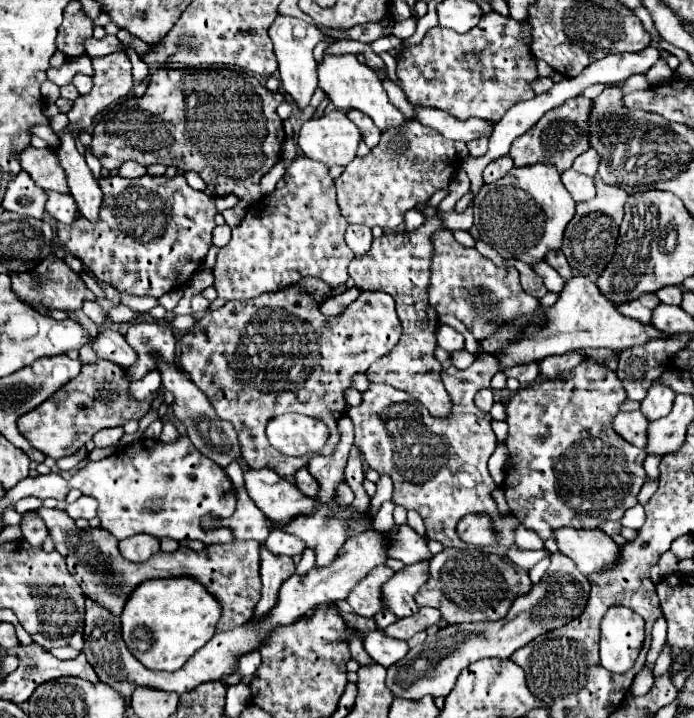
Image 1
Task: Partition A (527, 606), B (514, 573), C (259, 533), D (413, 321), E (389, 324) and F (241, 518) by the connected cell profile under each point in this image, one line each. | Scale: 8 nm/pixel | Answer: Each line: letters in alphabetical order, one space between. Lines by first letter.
A
B
C F
D
E

